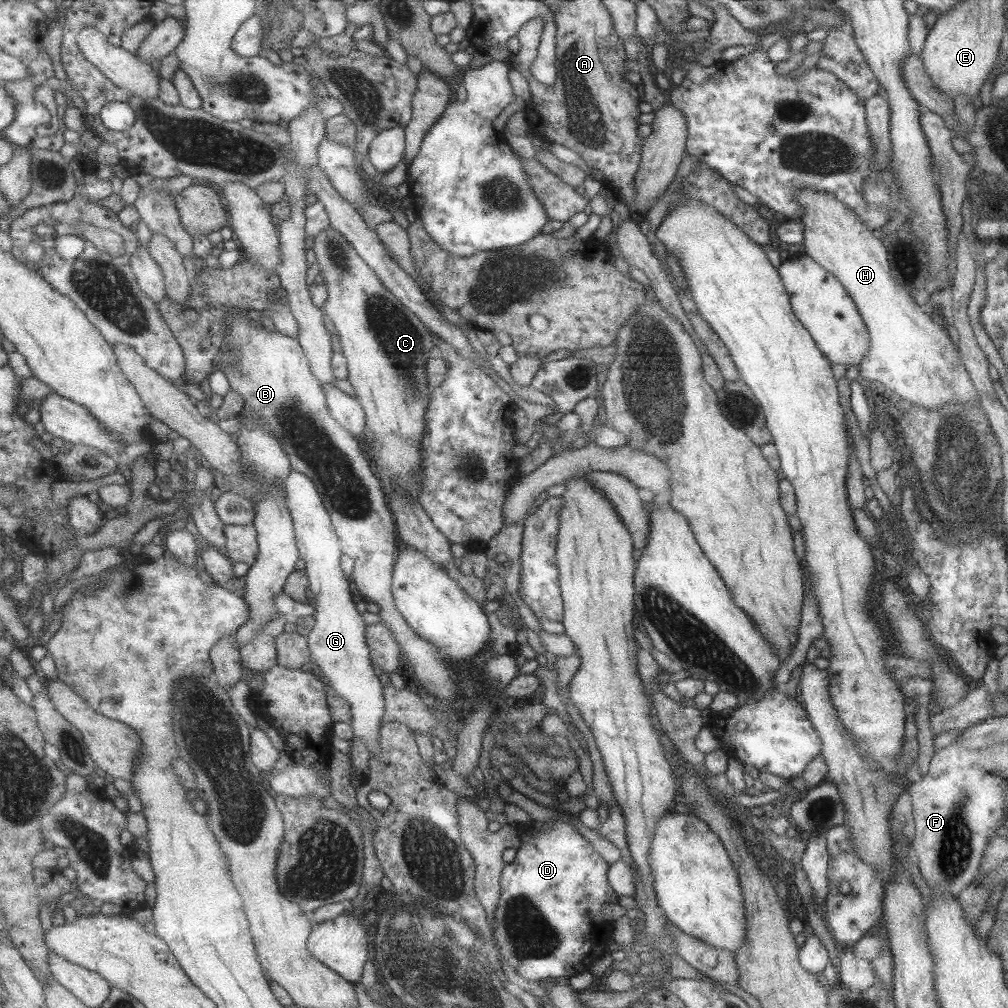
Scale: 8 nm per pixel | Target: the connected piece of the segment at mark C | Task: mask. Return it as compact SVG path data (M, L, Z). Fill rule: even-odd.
M329 226L327 230L323 230L319 236L314 239L314 246L312 250L315 252L316 260L318 266L320 267L320 274L324 277L324 285L328 290L328 297L326 302L323 304L323 310L332 321L334 326L338 331L338 334L341 337L341 344L343 345L343 353L348 358L348 369L349 376L348 380L351 382L356 397L362 402L366 412L366 421L369 432L371 432L374 437L377 439L377 442L367 442L368 449L371 451L371 454L375 456L375 462L379 463L380 471L386 477L387 482L395 485L400 491L403 491L408 497L415 497L418 499L418 494L422 489L422 480L420 476L422 475L423 468L420 468L421 455L420 455L420 444L421 439L425 437L425 426L427 426L426 414L429 404L431 404L432 399L432 390L433 388L428 384L426 370L428 365L428 360L433 357L437 357L440 354L438 346L436 346L439 337L433 333L430 328L422 321L417 313L414 313L410 308L404 305L404 302L399 300L381 280L380 276L377 276L374 268L369 266L369 263L357 252L356 246L339 230L335 230L333 226Z

